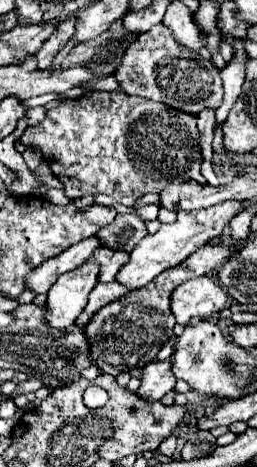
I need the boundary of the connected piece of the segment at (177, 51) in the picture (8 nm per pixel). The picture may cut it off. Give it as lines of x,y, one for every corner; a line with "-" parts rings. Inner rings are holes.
163,24
141,34
127,48
125,60
115,70
115,78
127,94
157,100
177,110
189,110
191,114
197,114
203,108
219,108
223,98
221,76
211,60
203,60
199,52
179,46

